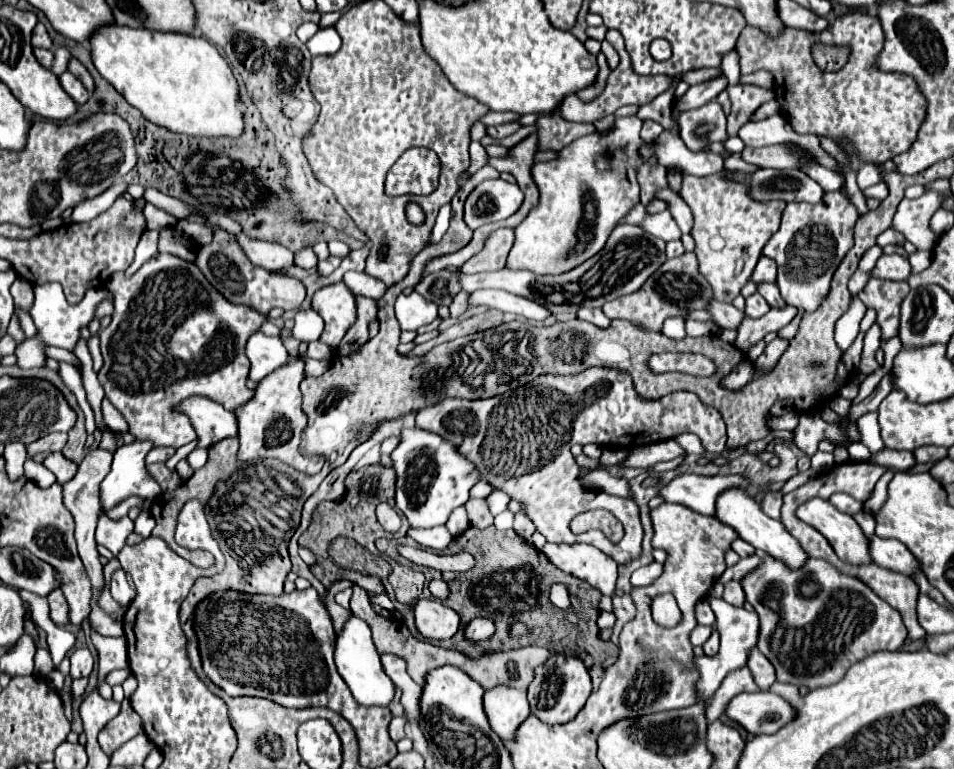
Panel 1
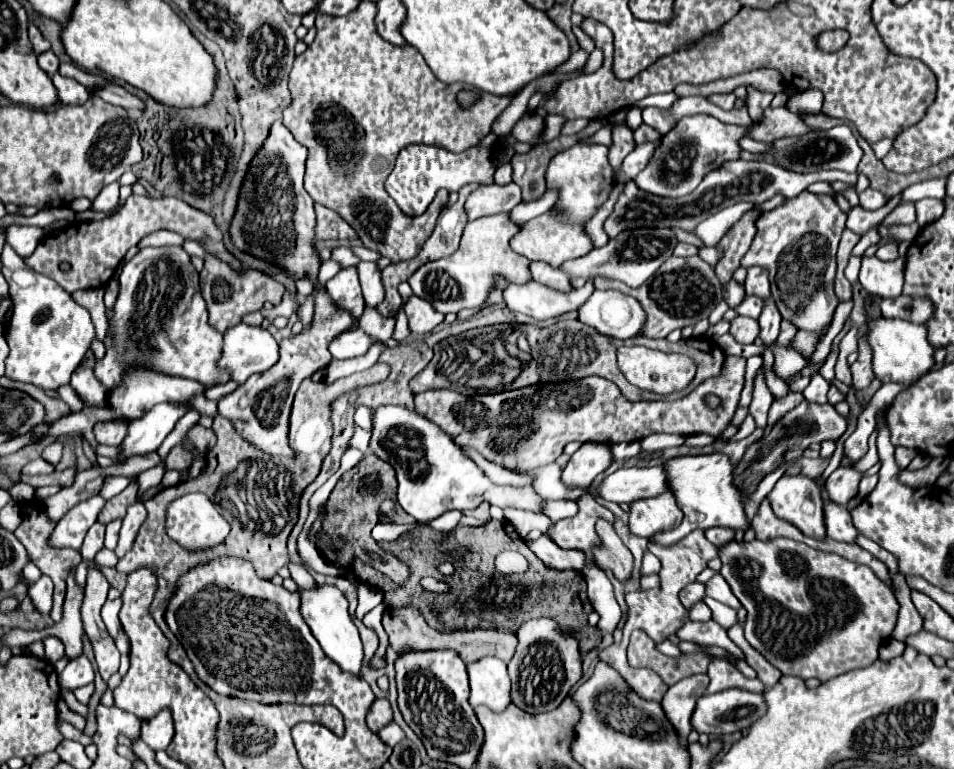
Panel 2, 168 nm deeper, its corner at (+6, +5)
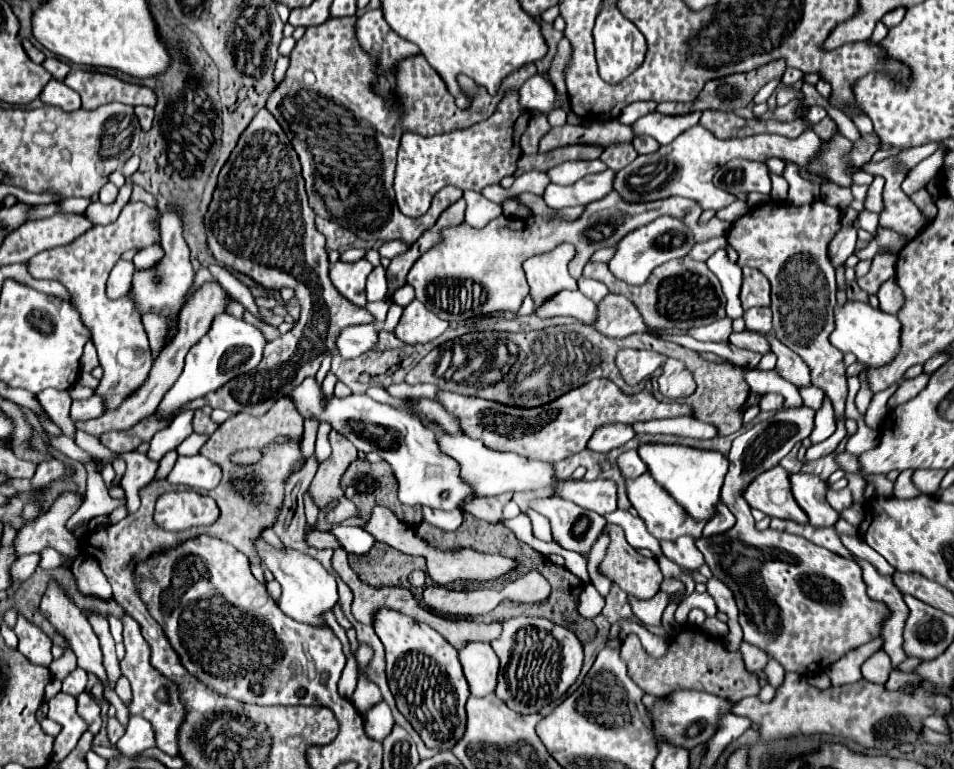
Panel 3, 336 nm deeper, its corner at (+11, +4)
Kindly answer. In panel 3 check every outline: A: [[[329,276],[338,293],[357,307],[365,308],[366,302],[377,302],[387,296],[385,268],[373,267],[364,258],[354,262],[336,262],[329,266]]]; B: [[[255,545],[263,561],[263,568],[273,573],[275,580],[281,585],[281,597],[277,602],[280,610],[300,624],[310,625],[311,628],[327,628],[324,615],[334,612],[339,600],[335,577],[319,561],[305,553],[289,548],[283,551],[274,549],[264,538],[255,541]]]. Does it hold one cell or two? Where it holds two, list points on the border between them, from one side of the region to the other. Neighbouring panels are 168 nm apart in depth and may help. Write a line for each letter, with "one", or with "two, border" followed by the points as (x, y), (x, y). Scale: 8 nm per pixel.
A: two, border (373, 267), (365, 278), (364, 291), (367, 301)
B: one

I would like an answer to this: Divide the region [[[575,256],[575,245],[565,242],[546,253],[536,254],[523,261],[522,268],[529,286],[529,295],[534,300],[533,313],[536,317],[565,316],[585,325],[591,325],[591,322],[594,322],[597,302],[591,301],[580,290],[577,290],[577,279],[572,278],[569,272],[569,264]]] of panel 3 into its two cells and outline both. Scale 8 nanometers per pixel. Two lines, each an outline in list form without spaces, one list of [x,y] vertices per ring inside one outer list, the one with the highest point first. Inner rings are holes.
[[[565,242],[523,261],[522,268],[534,304],[546,301],[561,290],[577,290],[577,279],[569,272],[569,264],[575,256],[575,245]]]
[[[561,290],[540,304],[535,304],[536,317],[569,317],[574,321],[591,325],[597,311],[597,302],[591,301],[580,290]]]

